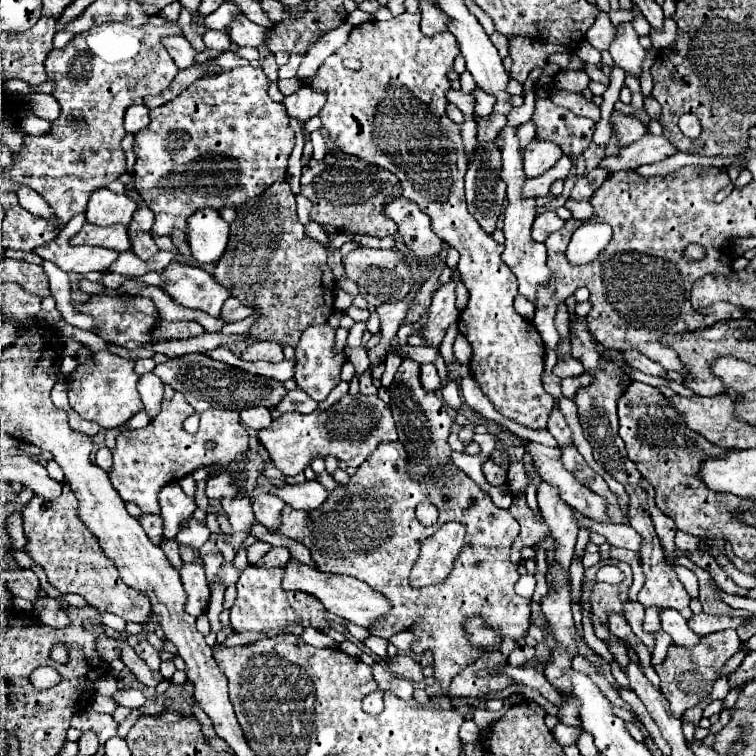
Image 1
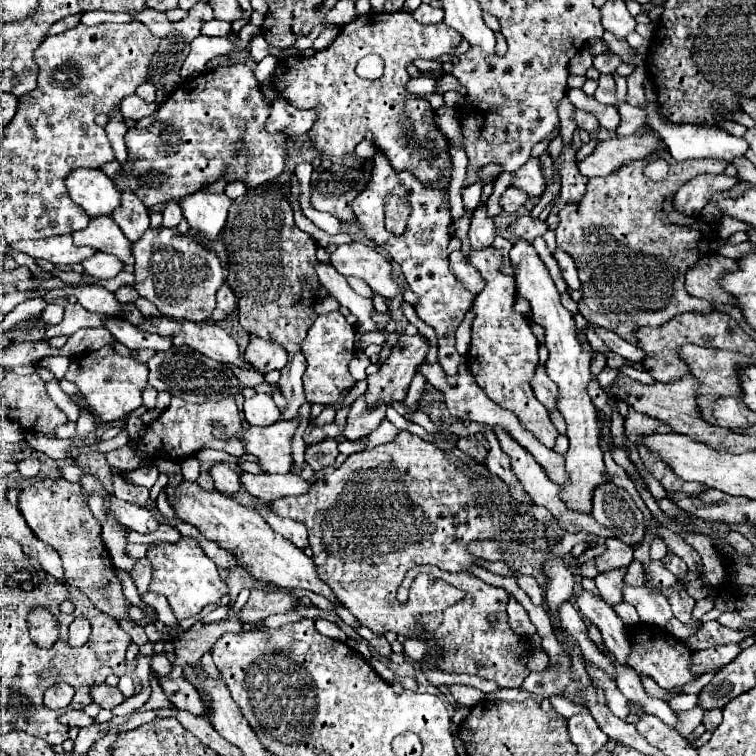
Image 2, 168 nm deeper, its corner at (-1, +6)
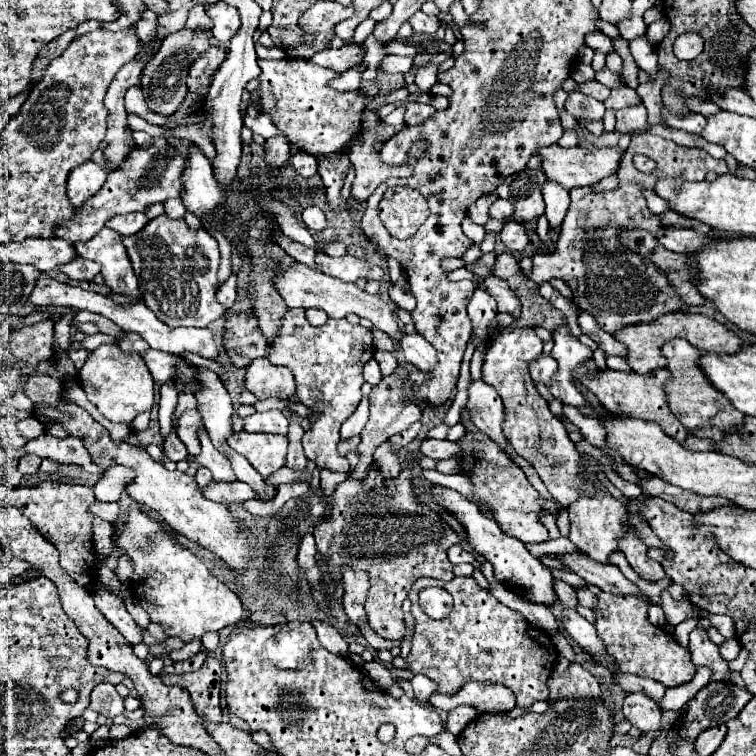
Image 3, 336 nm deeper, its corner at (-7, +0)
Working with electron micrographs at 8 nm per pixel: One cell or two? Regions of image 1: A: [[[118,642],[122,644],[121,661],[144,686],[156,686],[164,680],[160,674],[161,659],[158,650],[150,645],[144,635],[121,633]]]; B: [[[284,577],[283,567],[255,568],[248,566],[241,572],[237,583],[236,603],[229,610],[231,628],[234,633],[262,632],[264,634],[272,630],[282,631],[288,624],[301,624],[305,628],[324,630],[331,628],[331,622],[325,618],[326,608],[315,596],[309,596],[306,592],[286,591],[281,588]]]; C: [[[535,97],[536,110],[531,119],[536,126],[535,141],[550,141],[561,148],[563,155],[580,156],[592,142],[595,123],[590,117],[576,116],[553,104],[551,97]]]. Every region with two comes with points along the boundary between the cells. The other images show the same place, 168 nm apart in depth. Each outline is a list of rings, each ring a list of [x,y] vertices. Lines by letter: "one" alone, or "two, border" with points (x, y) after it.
A: two, border (126, 634), (124, 636), (126, 642), (153, 670), (158, 671)
B: one
C: one

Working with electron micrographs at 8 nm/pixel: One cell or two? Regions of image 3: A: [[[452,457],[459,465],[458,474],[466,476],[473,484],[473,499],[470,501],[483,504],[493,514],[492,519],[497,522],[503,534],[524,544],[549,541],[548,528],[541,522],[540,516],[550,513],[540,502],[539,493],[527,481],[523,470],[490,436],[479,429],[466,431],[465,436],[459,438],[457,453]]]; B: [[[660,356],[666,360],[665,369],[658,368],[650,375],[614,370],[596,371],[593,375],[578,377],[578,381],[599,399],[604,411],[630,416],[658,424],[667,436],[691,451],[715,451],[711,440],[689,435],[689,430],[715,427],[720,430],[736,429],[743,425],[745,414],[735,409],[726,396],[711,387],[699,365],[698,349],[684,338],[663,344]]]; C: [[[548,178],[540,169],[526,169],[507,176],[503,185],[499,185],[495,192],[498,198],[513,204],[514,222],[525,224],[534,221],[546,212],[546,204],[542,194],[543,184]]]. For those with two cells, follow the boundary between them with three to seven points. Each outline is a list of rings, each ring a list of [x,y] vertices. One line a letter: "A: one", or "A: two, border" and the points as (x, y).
A: one
B: two, border (665, 369), (669, 372), (669, 379), (664, 384), (666, 404), (687, 431)
C: one

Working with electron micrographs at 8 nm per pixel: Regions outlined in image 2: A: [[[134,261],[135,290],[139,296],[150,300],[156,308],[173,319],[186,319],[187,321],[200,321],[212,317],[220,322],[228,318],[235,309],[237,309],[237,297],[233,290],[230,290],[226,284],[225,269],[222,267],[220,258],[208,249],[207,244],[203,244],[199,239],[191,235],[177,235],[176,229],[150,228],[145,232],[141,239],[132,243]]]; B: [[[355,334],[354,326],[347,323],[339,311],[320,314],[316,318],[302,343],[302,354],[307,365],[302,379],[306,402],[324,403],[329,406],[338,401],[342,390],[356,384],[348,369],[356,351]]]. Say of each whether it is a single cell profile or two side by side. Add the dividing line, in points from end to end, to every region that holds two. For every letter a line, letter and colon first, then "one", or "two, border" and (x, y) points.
A: two, border (225, 283), (216, 291), (215, 307), (212, 311), (212, 316)
B: one

